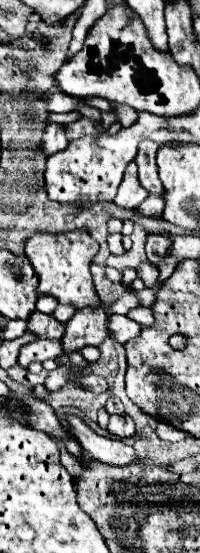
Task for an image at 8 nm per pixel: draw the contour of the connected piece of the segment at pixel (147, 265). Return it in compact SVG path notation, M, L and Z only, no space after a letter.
M142 262L138 268L136 268L138 276L144 280L144 284L148 288L156 288L158 284L158 266L154 266L152 262Z

